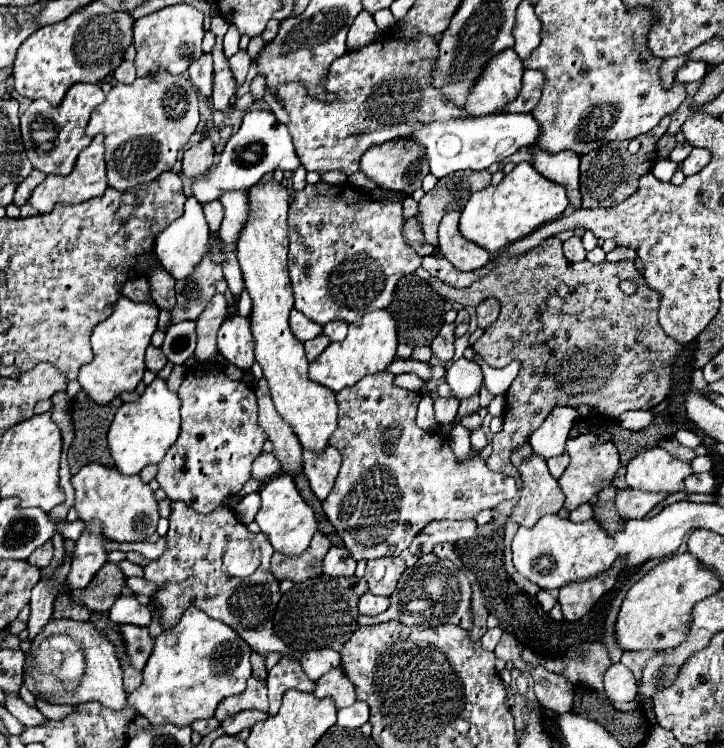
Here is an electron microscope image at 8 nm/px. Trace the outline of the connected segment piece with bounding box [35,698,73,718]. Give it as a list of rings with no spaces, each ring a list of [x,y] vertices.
[[[37,698],[37,700],[35,700],[35,706],[37,706],[47,718],[63,718],[63,716],[67,716],[67,714],[73,712],[71,706],[57,706],[57,704],[47,702],[45,698]]]

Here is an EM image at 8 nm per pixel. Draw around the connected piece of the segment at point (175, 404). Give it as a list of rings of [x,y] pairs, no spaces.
[[[155,378],[153,384],[147,386],[145,394],[137,402],[125,402],[117,410],[107,434],[107,442],[115,466],[123,474],[139,474],[147,464],[159,464],[163,460],[163,456],[179,436],[181,426],[179,408],[181,408],[179,396],[167,388],[165,380]]]

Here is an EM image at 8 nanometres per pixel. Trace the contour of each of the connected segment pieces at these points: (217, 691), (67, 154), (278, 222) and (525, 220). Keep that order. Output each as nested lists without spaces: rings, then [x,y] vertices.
[[[187,608],[181,622],[155,638],[153,654],[143,668],[143,684],[129,694],[127,702],[137,708],[141,716],[145,716],[151,724],[175,724],[175,726],[189,726],[199,718],[211,718],[217,704],[233,694],[239,694],[247,688],[247,680],[251,678],[251,648],[247,642],[233,632],[227,624],[207,616],[199,608]]]
[[[75,84],[67,90],[59,106],[51,106],[47,100],[35,100],[25,110],[25,114],[21,116],[21,136],[25,152],[37,170],[41,170],[43,174],[61,174],[61,176],[67,176],[73,170],[79,152],[91,144],[91,138],[85,134],[89,114],[103,100],[105,94],[101,86]]]
[[[269,180],[249,188],[249,222],[237,240],[237,260],[243,270],[243,282],[253,298],[251,332],[255,338],[255,356],[269,382],[277,412],[293,426],[303,448],[323,452],[329,436],[337,426],[335,392],[315,384],[307,376],[307,358],[303,342],[289,328],[289,312],[293,310],[293,290],[287,272],[289,226],[287,226],[289,192],[283,184]]]
[[[521,162],[511,174],[503,178],[499,186],[487,186],[469,198],[461,214],[459,230],[467,240],[491,254],[497,254],[507,248],[507,244],[513,244],[539,226],[559,218],[567,206],[569,200],[563,186],[543,178],[529,162]]]

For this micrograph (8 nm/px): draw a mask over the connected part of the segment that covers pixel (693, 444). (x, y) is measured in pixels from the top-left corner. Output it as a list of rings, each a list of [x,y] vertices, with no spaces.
[[[681,429],[677,431],[675,438],[677,438],[683,446],[687,446],[687,448],[697,448],[697,446],[701,446],[701,438],[690,430]]]

